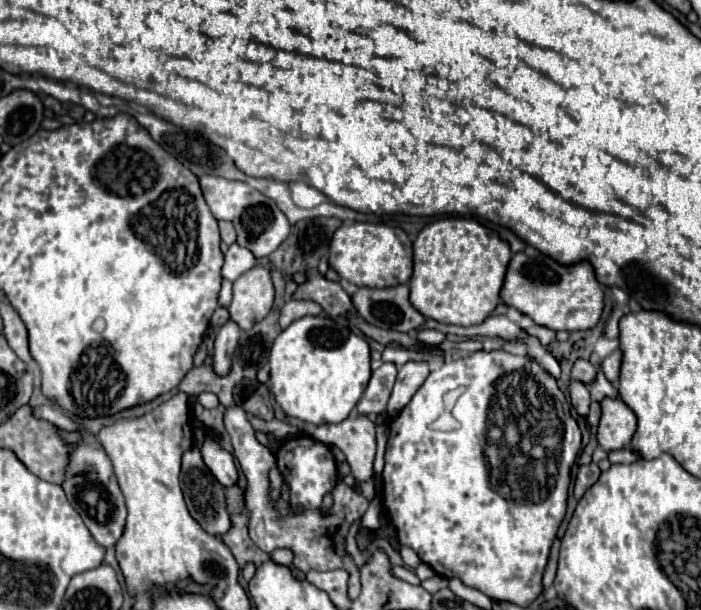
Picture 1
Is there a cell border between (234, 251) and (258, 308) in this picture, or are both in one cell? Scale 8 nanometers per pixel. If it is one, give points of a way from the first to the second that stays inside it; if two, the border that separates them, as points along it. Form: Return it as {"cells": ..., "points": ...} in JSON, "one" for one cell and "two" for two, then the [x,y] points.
{"cells":"two","points":[[232,282],[235,282],[241,275],[244,275],[249,269],[258,264]]}

